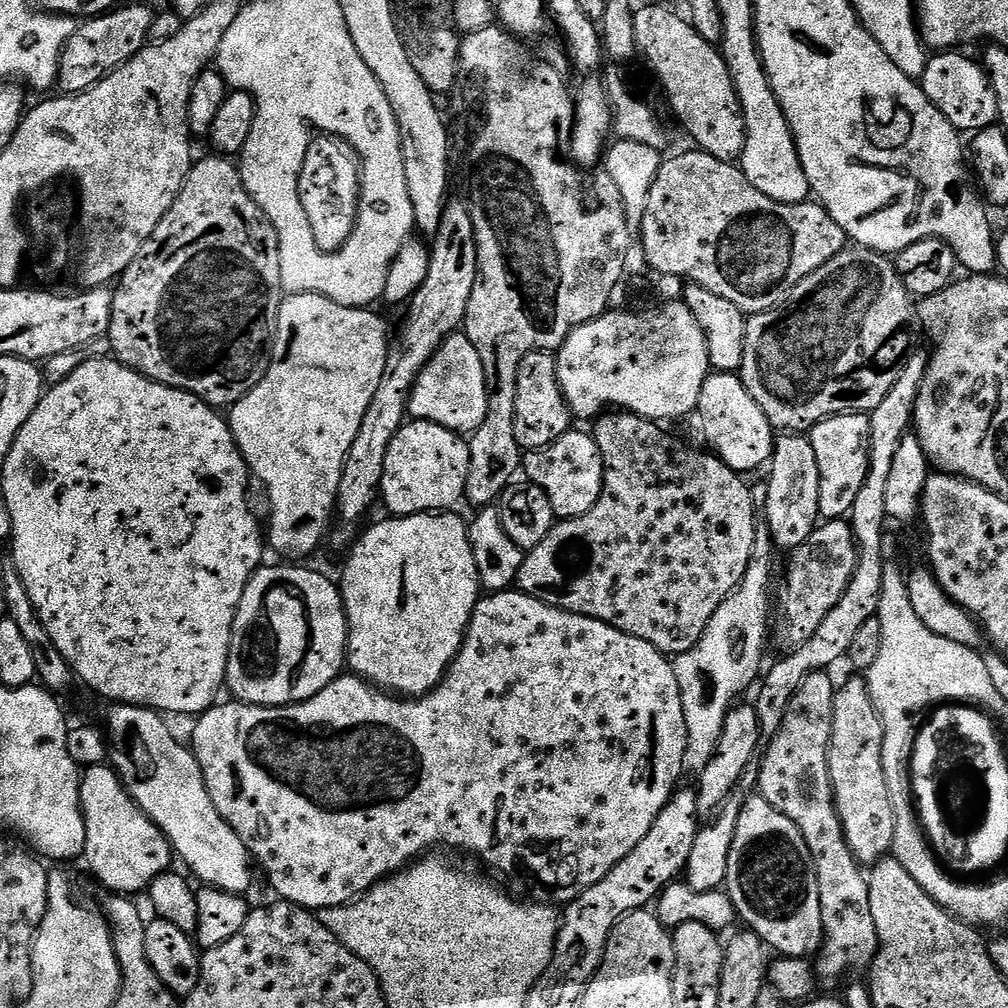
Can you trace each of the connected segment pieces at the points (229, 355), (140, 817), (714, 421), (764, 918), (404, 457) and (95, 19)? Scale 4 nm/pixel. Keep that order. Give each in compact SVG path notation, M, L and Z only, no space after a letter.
M219 154L211 155L205 160L197 159L193 163L174 206L170 206L166 218L162 218L162 222L158 222L158 230L154 230L154 234L150 234L146 246L142 246L142 250L138 250L138 258L134 258L134 262L130 262L128 269L121 274L112 296L112 318L106 338L112 347L112 356L127 368L135 368L147 380L153 380L167 388L177 388L183 392L189 392L212 405L213 408L224 410L238 403L246 394L250 394L250 390L254 390L254 386L258 386L258 382L262 382L266 370L271 366L274 359L272 348L274 352L274 345L278 340L280 302L285 295L285 290L282 286L282 274L280 273L280 243L274 226L254 202L254 198L250 198L240 177L239 167L231 159Z
M107 763L95 764L93 768L84 768L80 778L80 809L86 826L86 846L83 859L88 860L88 868L105 884L112 894L133 894L151 889L154 878L169 871L174 864L172 844L164 837L164 831L132 801L125 790L115 767Z
M718 371L708 375L700 395L699 416L704 436L708 439L707 447L735 472L749 474L771 461L774 447L772 423L766 414L762 414L762 406L750 398L750 390L746 390L739 375Z
M759 794L743 801L738 826L734 834L734 846L730 850L730 866L726 891L736 907L736 915L744 920L751 931L760 935L760 939L773 953L780 956L811 957L819 952L820 943L824 941L822 926L822 902L818 892L818 870L806 846L806 838L784 812L779 812L766 798Z
M412 420L394 434L394 442L386 450L379 495L393 517L447 512L464 500L469 470L470 450L463 435L425 420Z
M128 4L117 6L103 16L93 16L85 19L77 27L76 32L66 42L60 55L60 69L58 70L58 88L61 93L75 94L85 92L102 82L114 70L118 70L130 58L137 56L149 43L148 35L152 32L152 12L144 4Z

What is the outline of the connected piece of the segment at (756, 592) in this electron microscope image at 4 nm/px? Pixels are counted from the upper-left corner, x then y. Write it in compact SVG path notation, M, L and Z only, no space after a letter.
M757 515L754 550L750 552L750 566L746 566L742 582L728 595L726 602L714 610L714 618L710 618L699 642L686 650L686 654L675 657L672 669L678 678L688 731L684 755L685 773L699 774L708 765L710 758L714 758L718 742L724 733L728 709L733 707L737 699L735 696L746 691L752 683L755 685L761 675L764 639L768 636L768 591L772 588L776 555L778 549L772 541L770 522L767 516Z

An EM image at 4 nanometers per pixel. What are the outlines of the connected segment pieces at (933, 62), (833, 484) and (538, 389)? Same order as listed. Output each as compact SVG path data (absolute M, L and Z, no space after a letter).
M940 50L929 59L922 77L926 98L946 114L946 118L961 134L975 134L991 128L998 120L998 98L983 63L963 56L960 50Z
M843 412L840 416L831 416L810 429L810 439L814 454L818 458L818 510L825 521L843 520L851 513L854 501L862 490L862 482L866 482L866 474L870 470L871 440L868 416L862 412Z
M531 352L522 358L518 366L518 382L516 383L516 397L514 398L514 438L518 438L521 450L545 448L562 438L570 431L574 424L572 411L568 408L566 398L560 389L558 374L556 373L556 357L551 352Z

